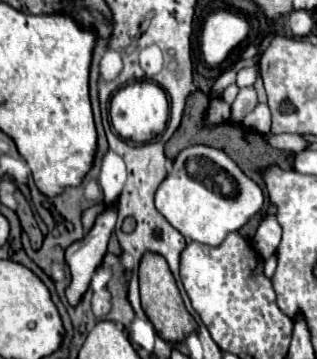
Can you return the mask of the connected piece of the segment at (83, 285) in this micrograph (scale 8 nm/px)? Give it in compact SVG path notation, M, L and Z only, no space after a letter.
M110 205L100 213L94 227L84 235L84 239L66 247L64 259L70 269L70 283L66 287L66 299L72 307L76 307L86 293L94 271L100 267L102 257L106 253L108 239L112 235L116 223L116 209Z

